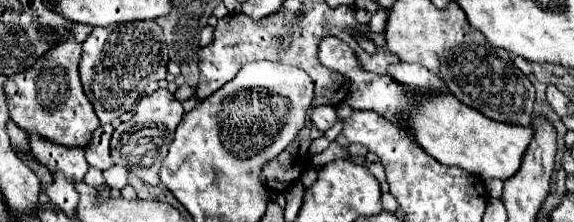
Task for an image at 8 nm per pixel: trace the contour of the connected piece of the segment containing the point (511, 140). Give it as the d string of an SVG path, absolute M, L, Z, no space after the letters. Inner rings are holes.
M326 37L320 43L318 57L322 65L350 77L352 85L350 85L348 103L354 109L374 109L386 115L390 121L406 125L412 131L414 139L422 145L422 149L442 165L456 165L474 175L480 175L482 179L502 179L502 181L510 179L520 169L522 157L534 137L532 125L522 127L522 125L492 121L482 113L478 113L476 109L466 107L450 93L412 97L404 87L398 87L398 83L394 83L394 79L390 79L388 75L380 77L362 71L358 67L354 51L336 37Z

